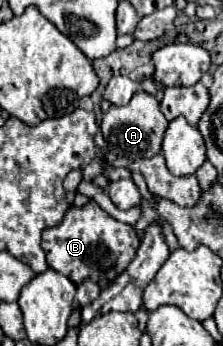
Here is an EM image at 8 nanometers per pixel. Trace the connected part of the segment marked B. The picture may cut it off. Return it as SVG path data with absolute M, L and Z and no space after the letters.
M94 199L82 207L72 205L58 225L42 231L42 249L46 251L48 267L66 275L74 285L92 279L100 285L100 289L106 289L128 269L140 243L142 241L134 227L112 219Z

